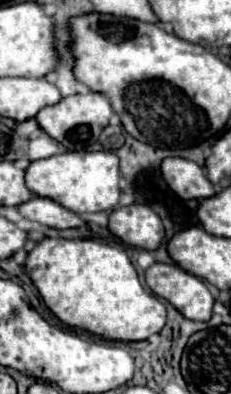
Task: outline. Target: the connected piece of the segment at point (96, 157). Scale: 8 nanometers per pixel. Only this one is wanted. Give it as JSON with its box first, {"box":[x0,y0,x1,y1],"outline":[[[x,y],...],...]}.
{"box":[25,150,121,214],"outline":[[[79,150],[79,152],[55,154],[55,156],[31,162],[29,168],[25,170],[25,184],[33,194],[51,198],[75,214],[115,208],[121,196],[119,178],[121,178],[119,158],[107,150],[101,150],[101,152]]]}

